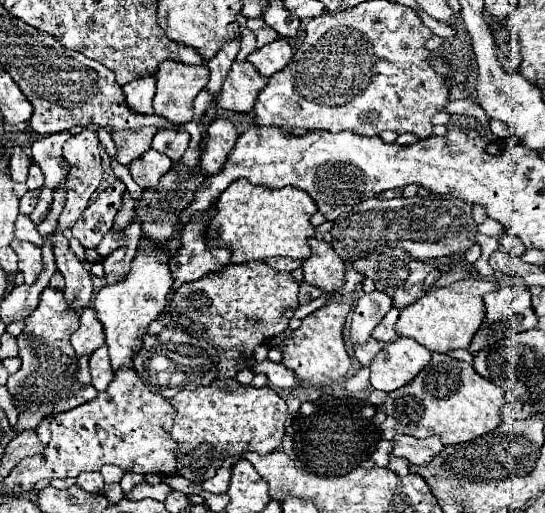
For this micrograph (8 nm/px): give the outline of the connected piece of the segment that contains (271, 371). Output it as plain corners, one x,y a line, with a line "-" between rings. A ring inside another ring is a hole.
263,360
263,362
253,362
249,368
255,374
265,374
269,378
269,384
275,386
275,388
289,388
289,390
297,388
295,374
289,368
285,368
283,364
279,364
279,362

